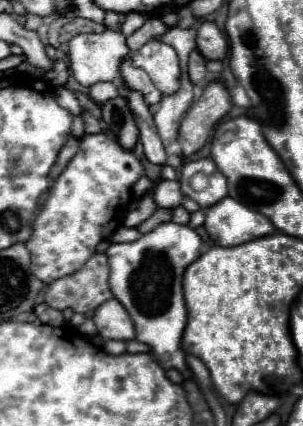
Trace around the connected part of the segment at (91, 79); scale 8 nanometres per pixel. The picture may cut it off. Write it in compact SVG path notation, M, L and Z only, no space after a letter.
M105 30L101 34L79 34L69 42L69 64L75 80L81 86L93 86L97 82L113 82L119 78L121 62L129 58L129 46L125 42L127 38L121 32Z

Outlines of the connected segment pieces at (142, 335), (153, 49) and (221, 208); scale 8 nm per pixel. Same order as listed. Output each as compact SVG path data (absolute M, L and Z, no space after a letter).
M167 222L167 224L159 224L159 228L141 234L139 240L135 242L127 242L127 244L111 244L107 248L107 258L109 258L109 286L113 296L127 308L133 324L135 324L135 334L137 340L147 344L151 348L151 354L155 356L155 360L159 360L159 366L163 366L165 370L175 368L179 372L185 372L185 378L191 378L191 372L185 364L185 354L181 350L181 336L187 324L187 308L183 302L183 290L181 290L181 280L185 274L185 268L195 262L201 254L201 236L197 234L197 230L193 230L189 224L175 224L175 222Z
M149 40L131 54L131 64L143 68L163 94L173 94L179 90L179 58L169 44L163 44L161 40Z
M229 196L207 208L205 228L219 246L237 246L275 232L275 226L267 216Z

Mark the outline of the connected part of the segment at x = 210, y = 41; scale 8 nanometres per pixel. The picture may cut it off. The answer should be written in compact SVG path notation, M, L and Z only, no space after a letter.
M201 22L197 28L197 48L207 60L221 60L227 54L227 38L213 22Z

